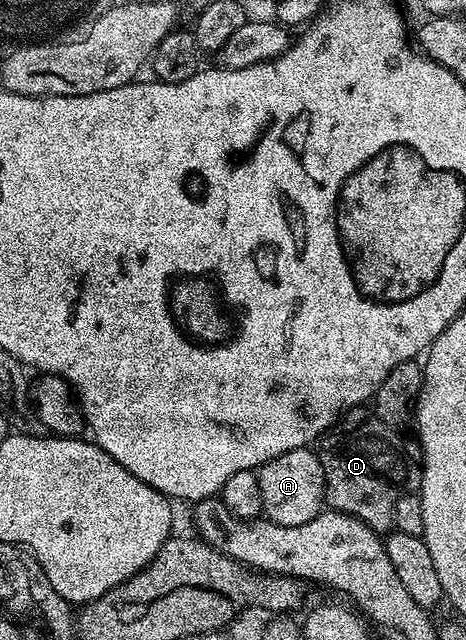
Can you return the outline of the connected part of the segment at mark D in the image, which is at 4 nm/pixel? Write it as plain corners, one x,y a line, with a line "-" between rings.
361,406
344,413
318,441
318,455
324,471
324,498
327,507
334,512
345,512
370,526
377,534
384,534
393,527
394,506
398,498
409,491
408,483
413,483
412,460
400,449
400,440
389,425
376,417
375,411

